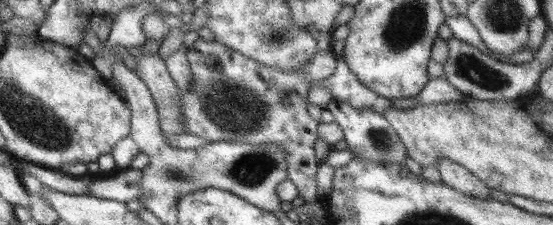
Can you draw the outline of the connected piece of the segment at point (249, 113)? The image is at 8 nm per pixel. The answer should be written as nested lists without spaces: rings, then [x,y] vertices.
[[[197,40],[187,49],[187,58],[194,76],[194,88],[180,90],[180,100],[178,100],[182,115],[184,110],[186,132],[207,139],[210,143],[226,140],[233,143],[279,145],[288,154],[288,180],[295,184],[305,202],[310,203],[315,199],[321,199],[318,196],[317,183],[317,168],[321,161],[315,157],[313,148],[318,138],[319,123],[314,121],[307,112],[306,98],[313,81],[329,78],[335,72],[338,57],[332,48],[326,51],[317,50],[313,60],[306,62],[300,70],[292,70],[292,72],[265,66],[215,40],[213,42]]]

